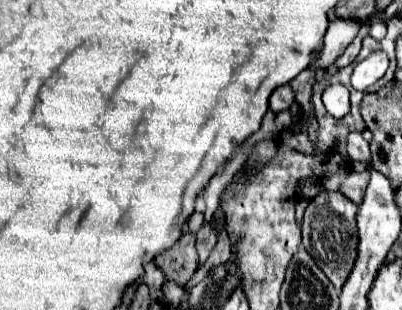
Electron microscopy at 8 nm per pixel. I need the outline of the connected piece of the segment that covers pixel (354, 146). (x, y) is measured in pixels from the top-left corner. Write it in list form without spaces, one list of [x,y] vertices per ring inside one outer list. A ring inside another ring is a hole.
[[[350,132],[346,138],[346,150],[352,160],[368,160],[370,158],[370,148],[368,142],[362,138],[360,132]]]

